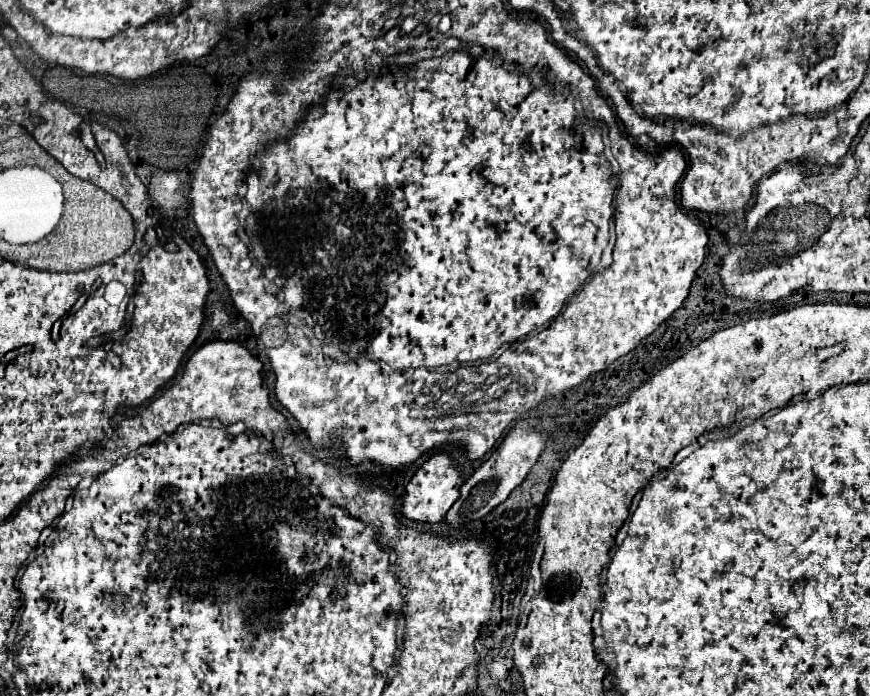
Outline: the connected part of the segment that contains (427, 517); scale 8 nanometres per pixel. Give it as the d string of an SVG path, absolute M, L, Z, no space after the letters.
M436 453L432 455L410 479L406 485L406 493L402 499L402 515L408 517L410 521L420 521L420 523L438 523L444 519L448 509L454 505L458 499L458 489L462 485L462 475L458 473L456 465L452 463L448 453Z

